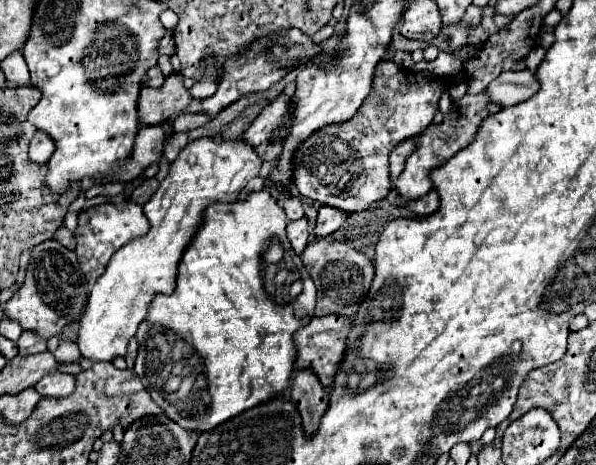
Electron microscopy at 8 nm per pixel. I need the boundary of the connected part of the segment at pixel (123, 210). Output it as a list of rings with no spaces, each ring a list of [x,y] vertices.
[[[107,203],[107,205],[93,205],[85,211],[79,213],[79,225],[75,229],[75,241],[77,241],[77,247],[75,247],[75,255],[81,263],[81,271],[87,279],[87,291],[93,287],[93,283],[101,277],[101,273],[105,273],[105,267],[109,263],[109,259],[113,257],[113,253],[123,247],[125,243],[145,235],[149,231],[149,221],[145,219],[145,213],[143,213],[143,207],[137,205],[137,203],[123,203],[123,205],[113,205],[113,203]]]

